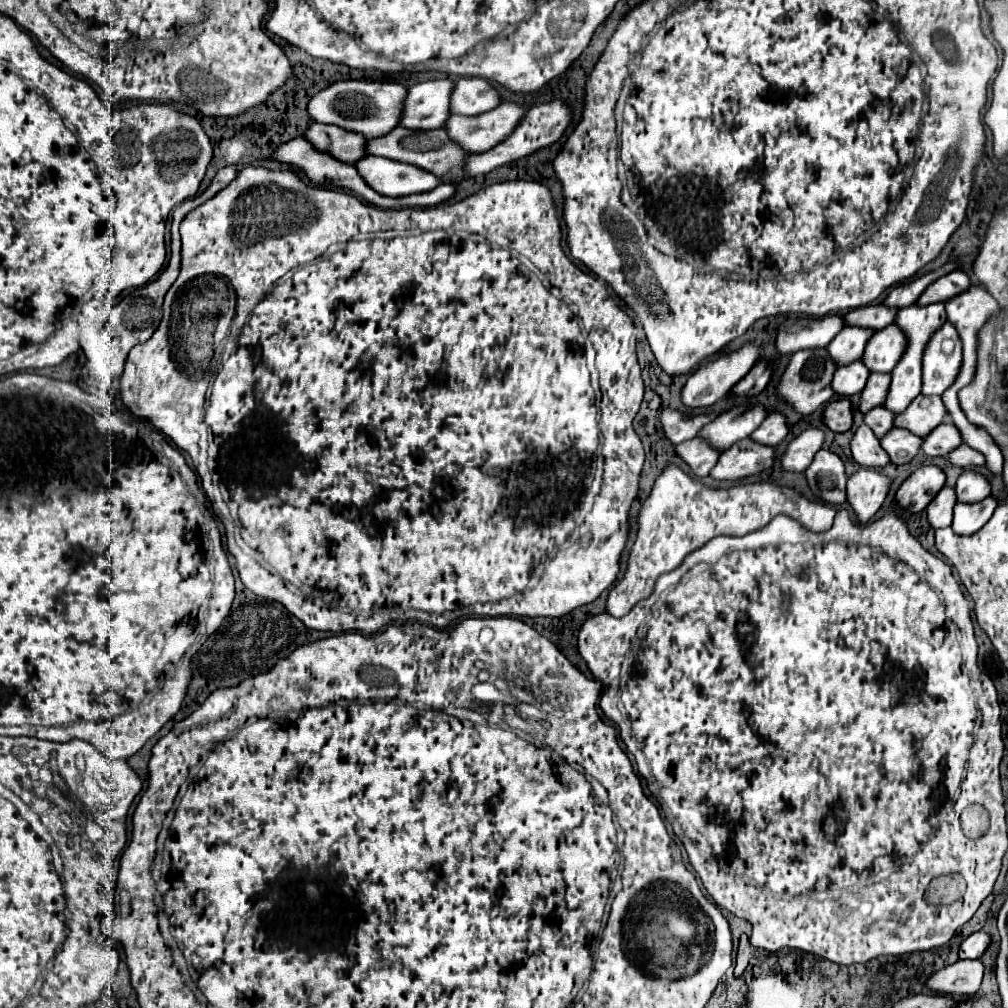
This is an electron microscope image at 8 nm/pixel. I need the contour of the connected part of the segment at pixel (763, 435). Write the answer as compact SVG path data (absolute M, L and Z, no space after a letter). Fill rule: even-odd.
M772 413L768 415L762 425L750 435L752 441L760 443L760 445L768 445L768 447L776 447L788 433L786 427L786 419L780 413Z

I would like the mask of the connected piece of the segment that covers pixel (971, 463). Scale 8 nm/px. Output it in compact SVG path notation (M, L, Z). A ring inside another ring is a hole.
M962 445L954 451L950 451L948 461L956 467L980 467L980 465L984 465L984 457L978 451L970 449L968 445Z

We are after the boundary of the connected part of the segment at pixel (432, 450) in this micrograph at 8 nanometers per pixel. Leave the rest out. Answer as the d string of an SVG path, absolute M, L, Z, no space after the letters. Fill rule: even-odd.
M244 167L228 187L184 217L180 223L180 235L180 275L166 293L164 317L158 329L146 343L130 349L126 357L124 373L120 377L120 397L134 415L148 419L158 431L168 435L182 451L186 451L198 473L200 467L206 467L206 453L198 445L198 427L206 421L210 431L210 471L208 475L206 471L200 473L202 487L206 489L212 509L226 529L228 553L234 557L238 575L246 589L282 603L310 629L332 633L362 631L372 635L394 622L418 621L434 627L448 627L456 619L468 615L562 617L580 605L592 603L616 581L620 571L618 559L626 543L628 509L638 495L638 479L644 465L644 449L632 429L632 419L636 417L644 395L644 383L636 359L636 331L632 319L608 297L606 283L580 271L564 255L560 247L562 233L558 211L544 185L536 181L502 181L468 195L458 203L396 211L368 205L338 189L312 187L300 181L292 169L268 171L264 167ZM178 289L236 289L236 317L248 317L246 331L240 331L234 353L216 373L208 407L208 383L204 383L204 379L192 381L182 377L170 359L170 305ZM410 353L414 353L414 385L410 385ZM600 431L604 435L604 445L598 451L598 458L602 456L603 462L596 464L603 463L604 469L592 476ZM250 455L258 455L258 477L256 471L250 471L250 461L254 461ZM586 491L593 495L594 507L583 506ZM576 515L586 517L580 525L580 539L574 534L574 525L578 525L574 521Z

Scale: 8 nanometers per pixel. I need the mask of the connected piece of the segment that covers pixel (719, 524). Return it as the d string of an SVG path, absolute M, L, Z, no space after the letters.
M668 465L656 479L648 499L638 511L638 535L628 555L626 573L612 587L606 599L606 611L614 617L626 615L634 607L634 603L646 599L652 593L656 579L662 573L676 569L690 551L702 547L716 535L748 535L752 531L758 531L780 513L818 533L832 527L836 509L826 503L808 501L804 495L798 495L798 501L792 501L782 487L770 483L710 489L688 477L680 467Z

